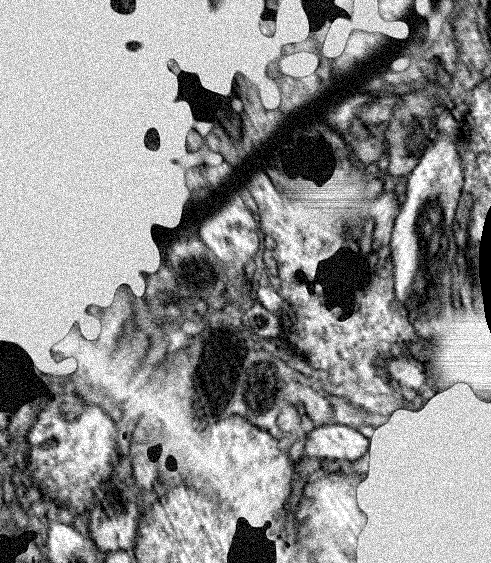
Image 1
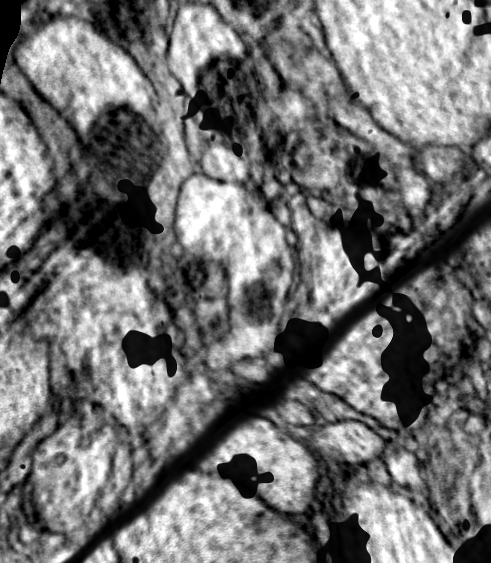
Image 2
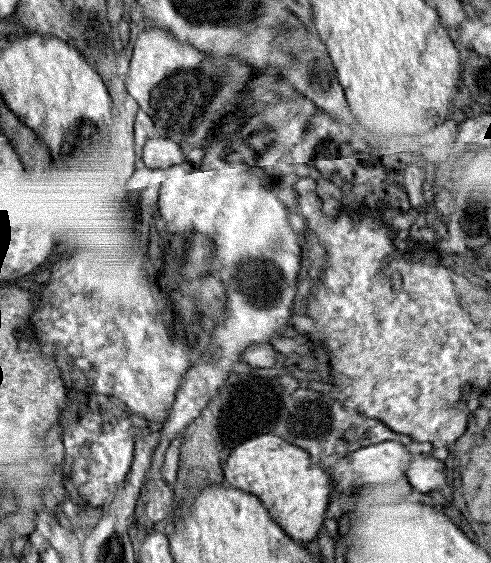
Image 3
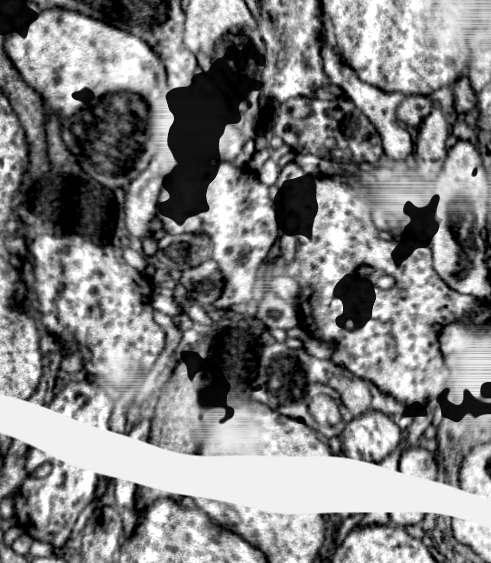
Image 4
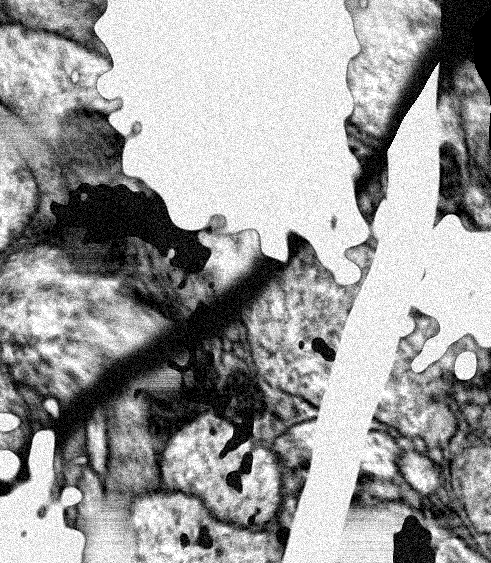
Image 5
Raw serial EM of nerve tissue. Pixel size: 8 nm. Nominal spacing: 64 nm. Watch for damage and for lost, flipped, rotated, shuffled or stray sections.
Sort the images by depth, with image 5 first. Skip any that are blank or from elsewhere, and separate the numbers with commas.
5, 3, 2, 4, 1

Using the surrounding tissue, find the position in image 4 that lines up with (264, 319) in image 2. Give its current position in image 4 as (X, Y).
(250, 270)

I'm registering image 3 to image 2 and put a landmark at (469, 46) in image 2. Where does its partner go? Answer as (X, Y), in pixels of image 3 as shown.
(424, 47)

